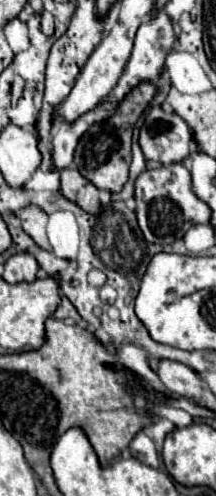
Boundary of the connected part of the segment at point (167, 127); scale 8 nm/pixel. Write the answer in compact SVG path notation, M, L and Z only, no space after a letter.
M161 107L149 109L139 133L145 159L161 161L163 165L181 163L189 155L191 141L193 133L179 115L165 113Z

